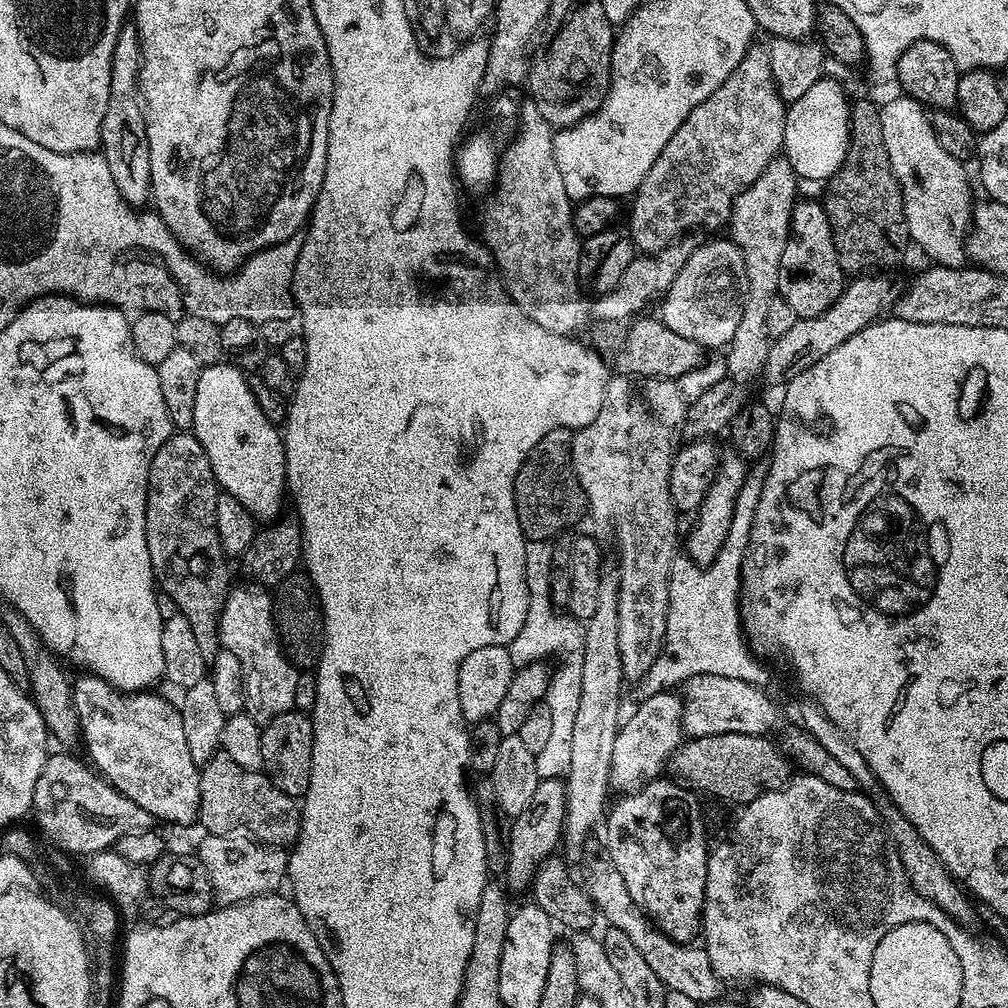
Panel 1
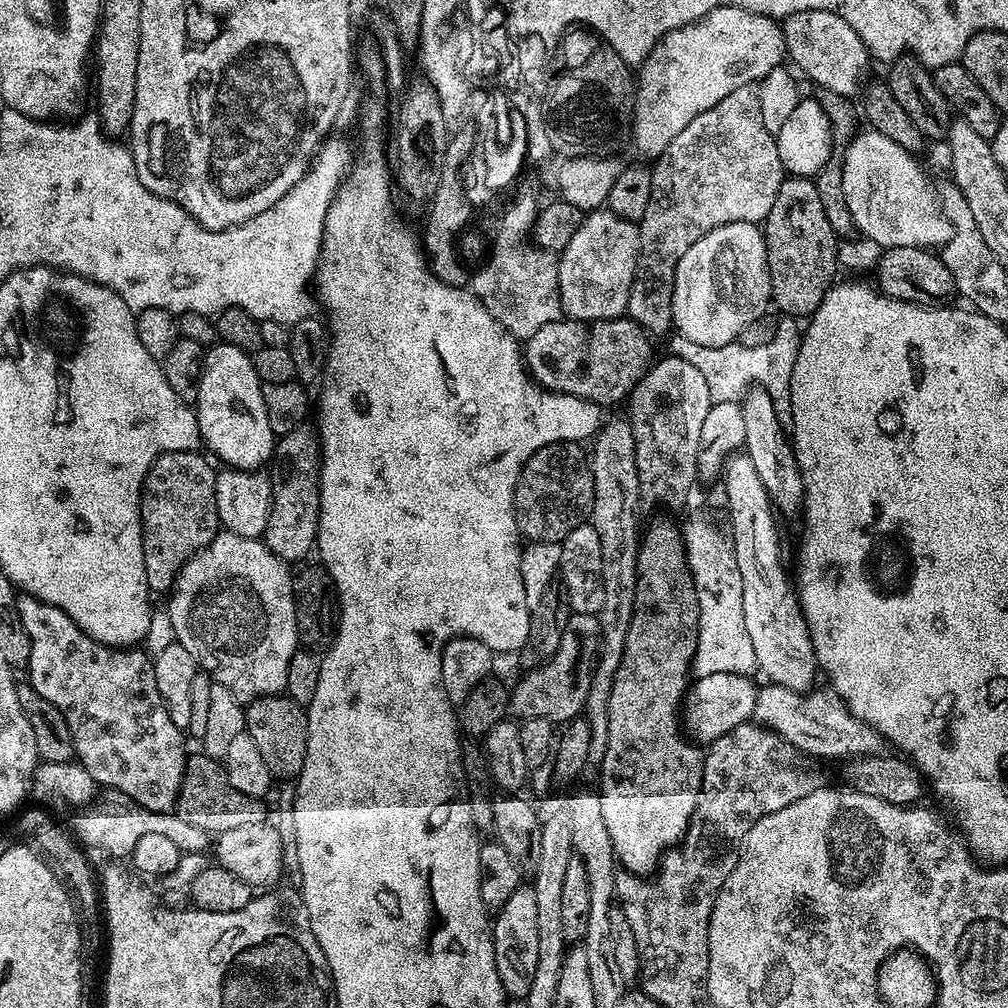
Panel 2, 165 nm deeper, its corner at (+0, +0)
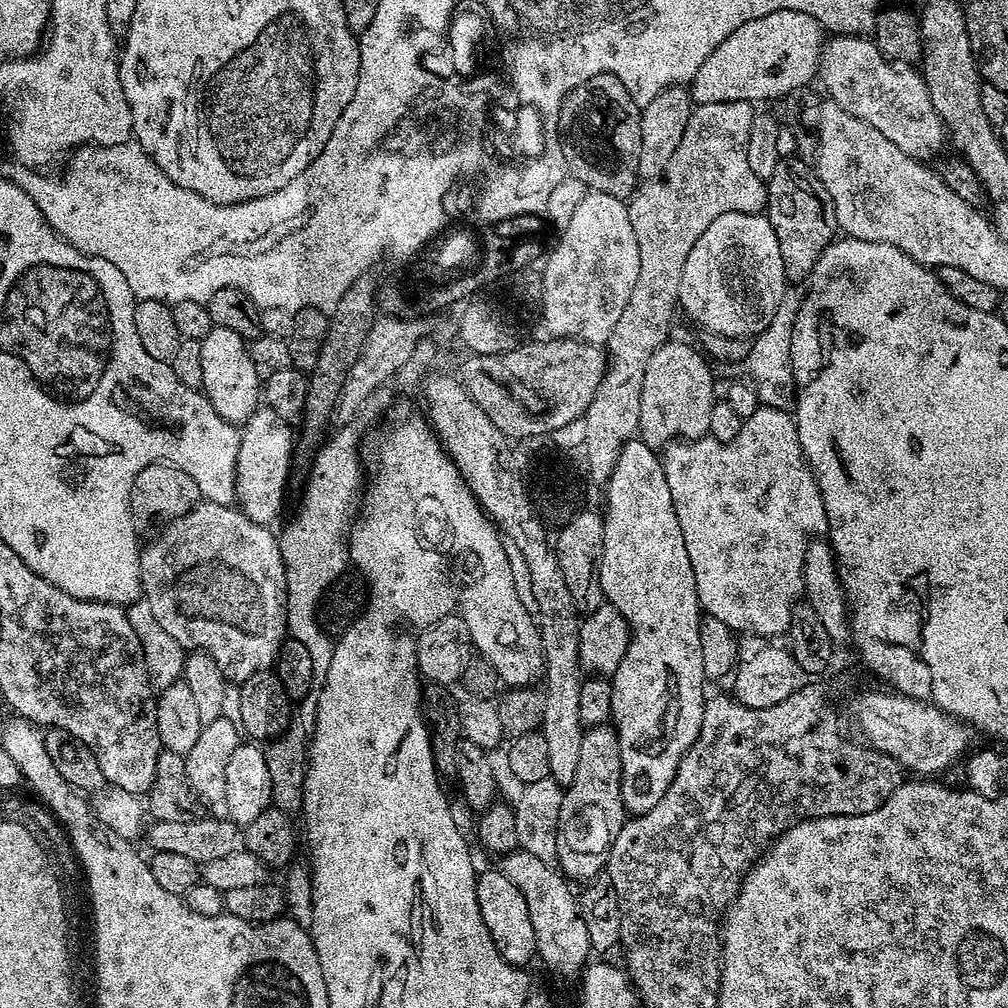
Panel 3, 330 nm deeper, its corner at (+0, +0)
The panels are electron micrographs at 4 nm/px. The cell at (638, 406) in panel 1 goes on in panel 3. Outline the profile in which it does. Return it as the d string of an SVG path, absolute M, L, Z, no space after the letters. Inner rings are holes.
M669 342L654 350L642 382L639 439L660 450L681 438L690 441L705 435L714 403L711 367L713 365L692 344Z

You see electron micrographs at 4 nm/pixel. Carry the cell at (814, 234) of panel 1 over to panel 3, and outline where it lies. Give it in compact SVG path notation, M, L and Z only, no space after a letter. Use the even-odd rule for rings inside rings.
M796 154L778 161L777 169L766 183L766 215L770 226L774 226L774 234L778 234L784 275L792 282L807 281L824 249L837 239L834 202L826 186L822 186L822 182L816 176L813 166L807 165Z

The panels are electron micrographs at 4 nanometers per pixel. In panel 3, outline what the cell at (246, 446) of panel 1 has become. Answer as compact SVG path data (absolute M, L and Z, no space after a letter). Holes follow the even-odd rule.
M213 326L210 334L206 334L206 338L200 341L200 345L202 346L203 391L206 393L208 401L212 403L214 410L218 410L218 414L222 414L222 418L226 422L243 426L262 404L262 378L254 370L254 362L250 362L246 341L238 334L234 334L234 330Z

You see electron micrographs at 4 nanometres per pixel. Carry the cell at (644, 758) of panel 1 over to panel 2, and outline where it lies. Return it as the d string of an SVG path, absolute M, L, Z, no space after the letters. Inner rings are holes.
M711 674L696 678L685 693L682 705L682 726L685 733L697 743L709 744L722 734L747 723L753 714L758 688L747 675Z

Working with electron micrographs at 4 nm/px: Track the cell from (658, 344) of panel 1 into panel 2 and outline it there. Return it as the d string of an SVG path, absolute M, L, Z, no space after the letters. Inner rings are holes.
M561 318L542 326L538 334L534 334L522 344L522 359L529 376L550 392L561 392L570 396L581 396L601 406L616 404L620 399L631 397L636 389L636 383L648 371L653 363L652 344L649 333L631 318L617 318L614 320L570 320Z

